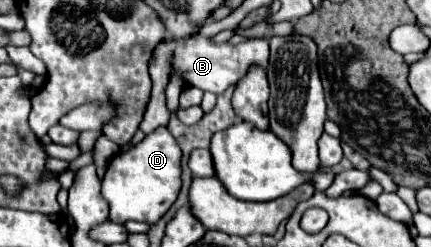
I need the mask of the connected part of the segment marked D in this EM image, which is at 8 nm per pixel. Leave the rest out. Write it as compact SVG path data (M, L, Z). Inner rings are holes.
M166 127L156 129L154 133L146 135L138 145L114 155L102 179L102 195L110 203L110 221L118 225L124 225L126 221L144 221L150 225L156 223L176 201L182 187L180 175L182 175L182 151Z

